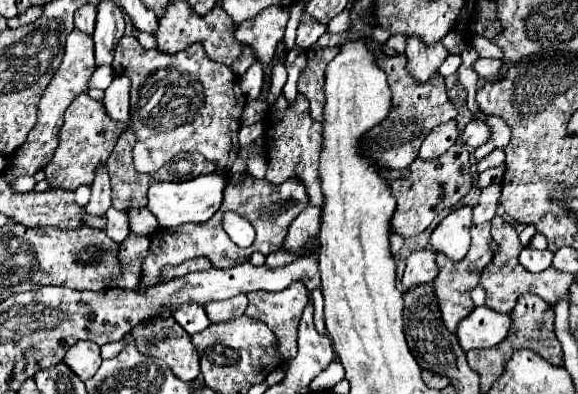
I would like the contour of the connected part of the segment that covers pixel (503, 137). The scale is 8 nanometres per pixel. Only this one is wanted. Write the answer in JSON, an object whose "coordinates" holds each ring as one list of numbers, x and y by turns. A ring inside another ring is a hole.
{"coordinates":[[478,111,478,113,474,115,474,119,478,119,478,117,480,117,482,121,486,121,486,123,492,127,492,139,488,139,488,143,486,143,484,147,478,147,478,149,476,149,476,159,486,157,486,155,492,153,494,149,506,149,508,143,510,143,510,137,512,137,508,125,506,125,502,119,484,115,482,111]]}

